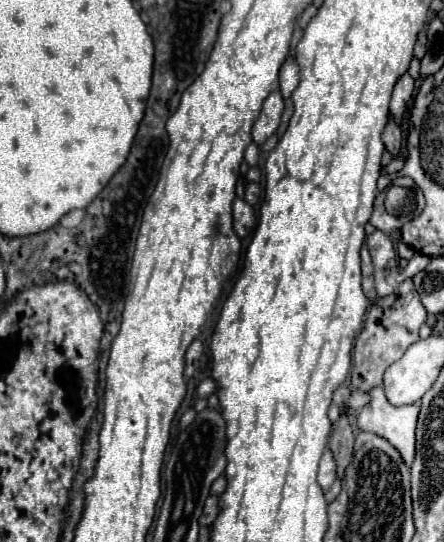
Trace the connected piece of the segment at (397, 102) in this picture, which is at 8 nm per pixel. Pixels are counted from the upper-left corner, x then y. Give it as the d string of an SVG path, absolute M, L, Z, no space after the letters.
M403 74L395 86L393 98L391 98L391 118L393 122L397 122L401 126L403 122L403 114L407 110L407 104L413 98L413 90L415 90L415 80L409 74Z

